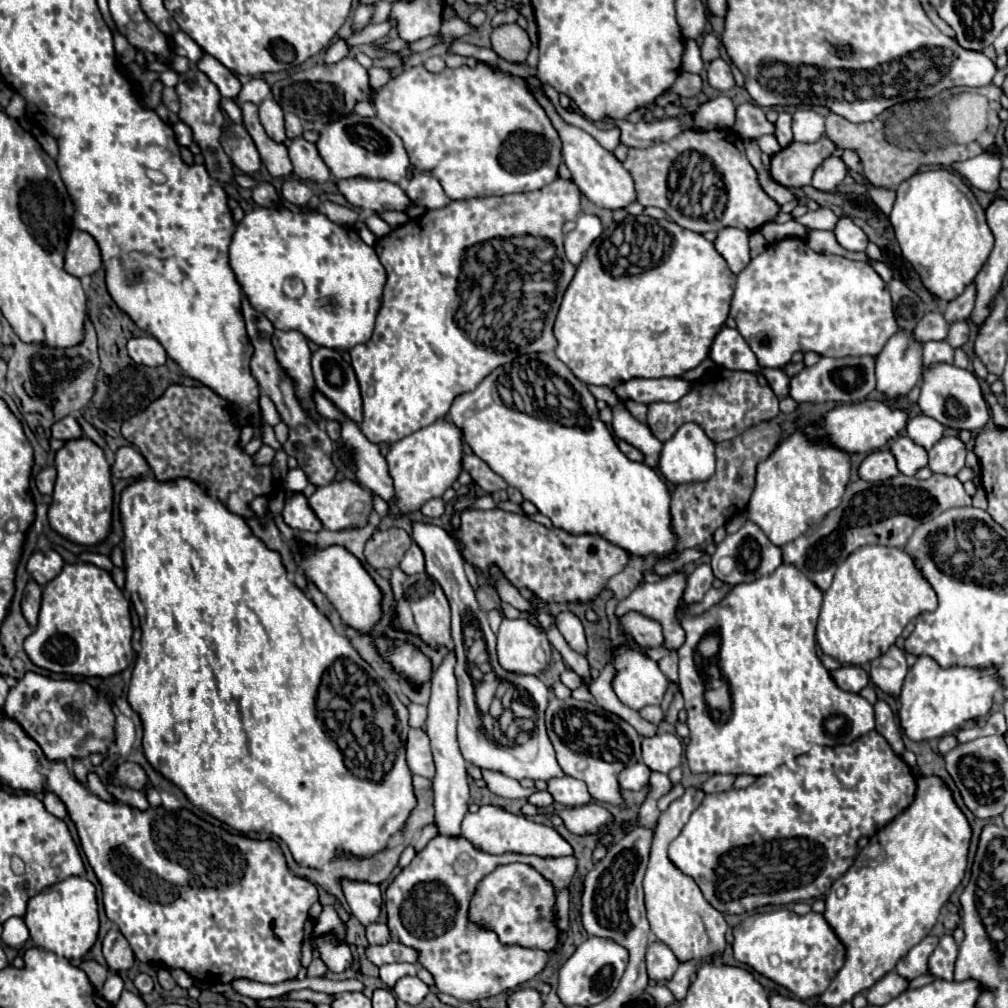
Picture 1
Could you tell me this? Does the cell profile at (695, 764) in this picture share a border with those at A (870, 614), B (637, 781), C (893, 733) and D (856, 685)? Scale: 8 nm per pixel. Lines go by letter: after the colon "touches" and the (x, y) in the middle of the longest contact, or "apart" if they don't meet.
A: touches (817, 618)
B: apart
C: touches (873, 716)
D: touches (840, 687)

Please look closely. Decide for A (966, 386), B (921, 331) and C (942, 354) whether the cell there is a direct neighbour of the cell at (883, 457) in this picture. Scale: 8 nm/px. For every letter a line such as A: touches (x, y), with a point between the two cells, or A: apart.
A: apart
B: apart
C: apart

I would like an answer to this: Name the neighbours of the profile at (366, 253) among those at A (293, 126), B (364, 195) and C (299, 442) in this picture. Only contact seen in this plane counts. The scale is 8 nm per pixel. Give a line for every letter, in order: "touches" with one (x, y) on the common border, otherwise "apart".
A: apart
B: apart
C: touches (259, 311)

